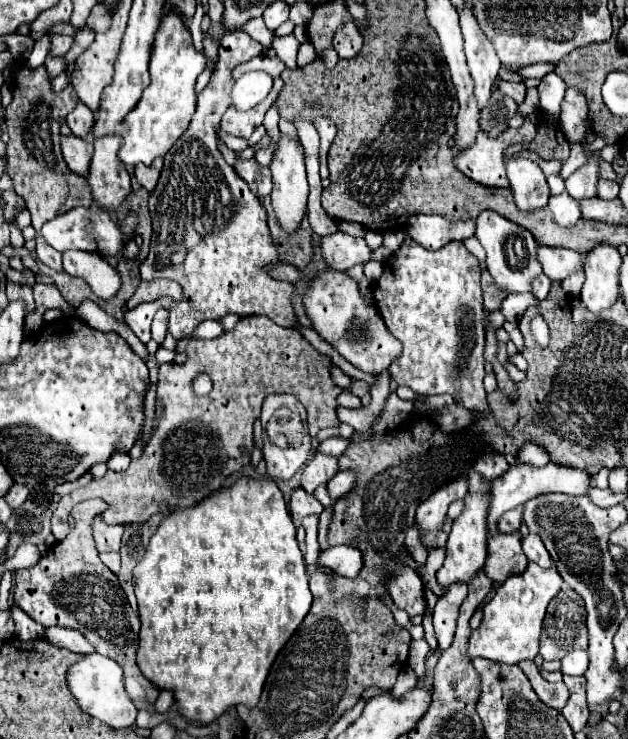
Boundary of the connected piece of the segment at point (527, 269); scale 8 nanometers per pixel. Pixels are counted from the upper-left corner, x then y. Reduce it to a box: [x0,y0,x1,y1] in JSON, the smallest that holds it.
[475,211,543,295]

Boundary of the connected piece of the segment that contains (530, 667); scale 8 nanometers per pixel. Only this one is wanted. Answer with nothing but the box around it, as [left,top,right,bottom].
[519,661,569,711]

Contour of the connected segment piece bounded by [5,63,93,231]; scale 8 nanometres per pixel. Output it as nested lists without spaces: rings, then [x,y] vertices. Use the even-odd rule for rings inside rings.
[[[23,63],[17,69],[15,87],[13,87],[13,101],[5,109],[5,129],[9,133],[7,141],[7,159],[9,159],[9,177],[15,181],[15,193],[21,195],[27,203],[27,209],[33,219],[33,227],[39,227],[59,213],[67,213],[71,207],[91,207],[91,191],[85,183],[85,177],[75,175],[67,163],[63,161],[61,147],[59,147],[59,125],[77,105],[77,95],[73,87],[65,87],[61,93],[53,91],[49,73],[45,65],[31,69]],[[59,175],[65,175],[69,193],[65,203],[59,207]]]

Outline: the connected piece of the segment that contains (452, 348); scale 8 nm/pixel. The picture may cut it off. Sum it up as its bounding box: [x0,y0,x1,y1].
[373,239,487,409]

